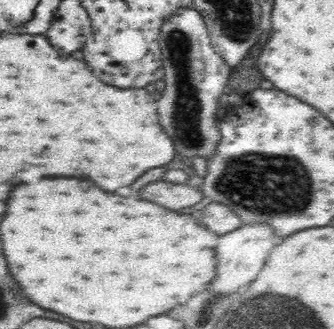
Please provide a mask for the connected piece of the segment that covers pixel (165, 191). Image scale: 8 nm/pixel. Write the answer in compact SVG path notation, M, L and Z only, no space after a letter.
M163 178L147 182L139 190L141 198L149 198L155 202L163 202L163 206L171 206L173 210L191 206L203 198L201 190L195 189L185 183L177 184Z

